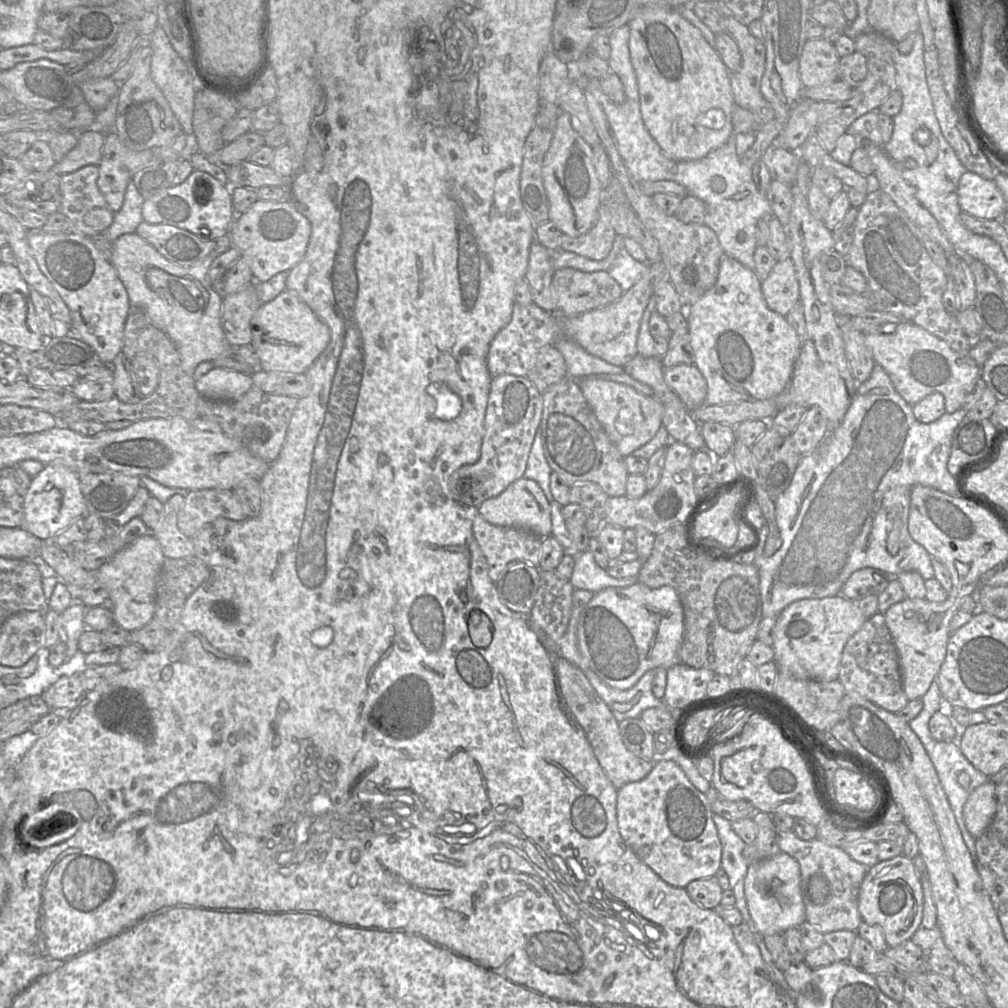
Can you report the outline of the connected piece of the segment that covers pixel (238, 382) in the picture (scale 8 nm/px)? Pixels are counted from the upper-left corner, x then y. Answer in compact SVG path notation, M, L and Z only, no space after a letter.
M214 367L195 380L199 394L213 401L233 401L244 395L253 385L251 375Z

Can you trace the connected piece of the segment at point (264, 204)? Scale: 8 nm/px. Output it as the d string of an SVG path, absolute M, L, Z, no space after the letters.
M257 200L246 212L236 214L230 229L231 246L248 259L255 282L265 282L282 271L289 272L305 256L311 224L291 200Z

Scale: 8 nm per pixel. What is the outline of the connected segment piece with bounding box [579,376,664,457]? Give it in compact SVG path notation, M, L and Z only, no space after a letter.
M588 376L579 386L594 415L605 432L626 457L650 441L662 427L664 408L654 396L644 395L632 387L607 380L602 376Z

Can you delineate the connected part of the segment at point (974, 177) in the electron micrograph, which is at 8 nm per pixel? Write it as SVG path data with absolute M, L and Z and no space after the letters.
M969 171L961 176L957 195L961 211L979 219L1000 220L1006 208L994 181Z

